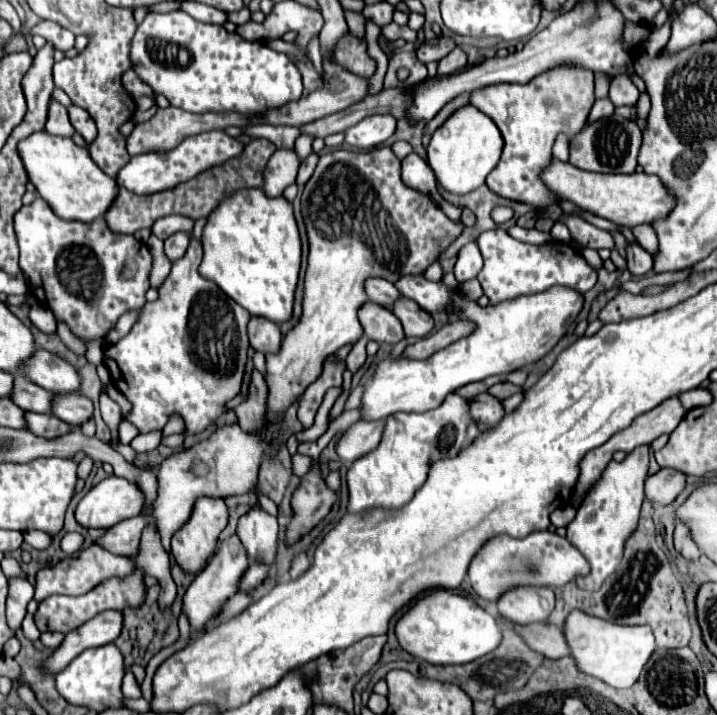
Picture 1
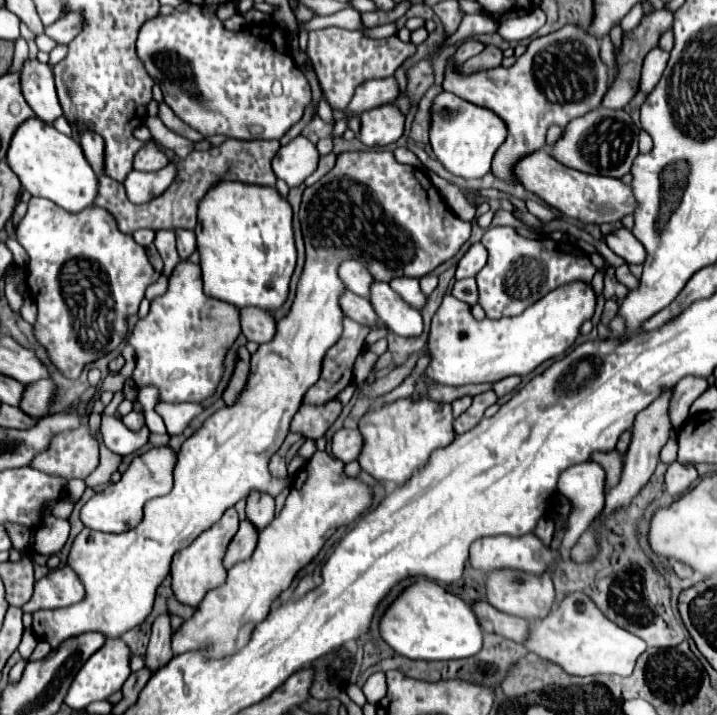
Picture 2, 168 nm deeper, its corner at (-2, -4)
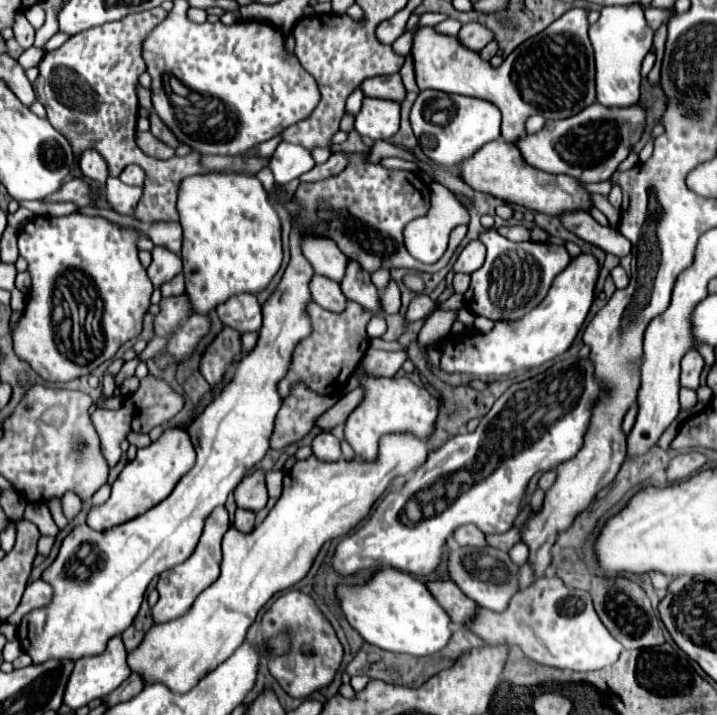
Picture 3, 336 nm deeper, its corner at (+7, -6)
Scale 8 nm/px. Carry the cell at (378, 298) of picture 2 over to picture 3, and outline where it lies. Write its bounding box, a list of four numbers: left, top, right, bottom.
[340,260,380,314]

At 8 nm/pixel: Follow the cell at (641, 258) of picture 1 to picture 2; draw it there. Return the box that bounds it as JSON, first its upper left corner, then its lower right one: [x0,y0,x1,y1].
[605,228,647,264]

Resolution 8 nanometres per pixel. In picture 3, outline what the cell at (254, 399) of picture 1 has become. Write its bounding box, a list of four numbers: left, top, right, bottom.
[200,326,242,386]

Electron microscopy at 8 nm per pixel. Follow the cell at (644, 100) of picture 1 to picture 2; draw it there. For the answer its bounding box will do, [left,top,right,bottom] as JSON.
[639,48,669,94]

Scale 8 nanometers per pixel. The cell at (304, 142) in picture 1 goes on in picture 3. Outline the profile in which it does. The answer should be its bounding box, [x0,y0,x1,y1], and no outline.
[346,88,364,114]

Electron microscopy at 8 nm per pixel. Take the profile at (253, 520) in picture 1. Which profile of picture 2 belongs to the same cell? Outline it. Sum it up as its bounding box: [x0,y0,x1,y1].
[247,492,275,532]

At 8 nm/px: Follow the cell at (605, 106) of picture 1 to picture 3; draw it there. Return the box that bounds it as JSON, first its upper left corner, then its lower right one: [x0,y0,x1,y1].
[590,4,654,106]

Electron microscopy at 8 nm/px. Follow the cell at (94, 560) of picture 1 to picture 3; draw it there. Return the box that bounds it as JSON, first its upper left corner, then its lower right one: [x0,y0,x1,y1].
[8,580,52,626]

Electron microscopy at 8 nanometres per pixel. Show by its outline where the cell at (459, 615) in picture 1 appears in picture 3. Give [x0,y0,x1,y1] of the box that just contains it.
[336,568,452,656]

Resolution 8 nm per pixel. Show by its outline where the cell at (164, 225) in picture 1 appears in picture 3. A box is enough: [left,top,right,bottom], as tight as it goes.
[148,246,182,288]

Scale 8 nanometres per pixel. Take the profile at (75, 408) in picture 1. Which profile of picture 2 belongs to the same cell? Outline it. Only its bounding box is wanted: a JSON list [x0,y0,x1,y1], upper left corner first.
[21,380,57,418]

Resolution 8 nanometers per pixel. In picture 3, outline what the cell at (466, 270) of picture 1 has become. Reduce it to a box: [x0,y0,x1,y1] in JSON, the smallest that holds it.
[452,240,486,274]

